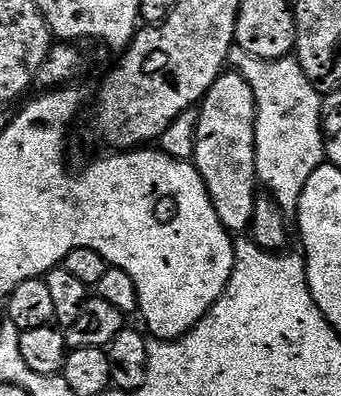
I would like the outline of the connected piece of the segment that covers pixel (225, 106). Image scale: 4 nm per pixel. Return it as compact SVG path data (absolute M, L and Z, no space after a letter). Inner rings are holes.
M225 69L210 85L199 104L194 166L202 177L218 213L218 221L229 233L244 233L251 228L254 205L258 198L255 161L256 98L254 89L239 71ZM240 231L240 232L236 232Z

